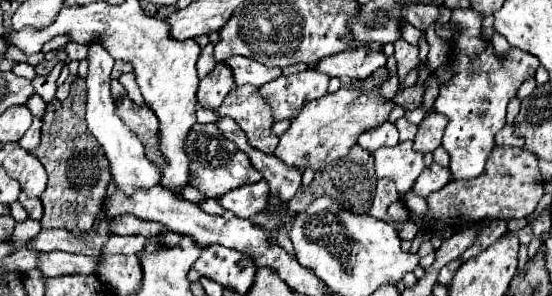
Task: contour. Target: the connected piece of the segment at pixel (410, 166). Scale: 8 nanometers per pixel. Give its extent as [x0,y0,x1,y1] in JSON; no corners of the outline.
[374,141,424,197]

